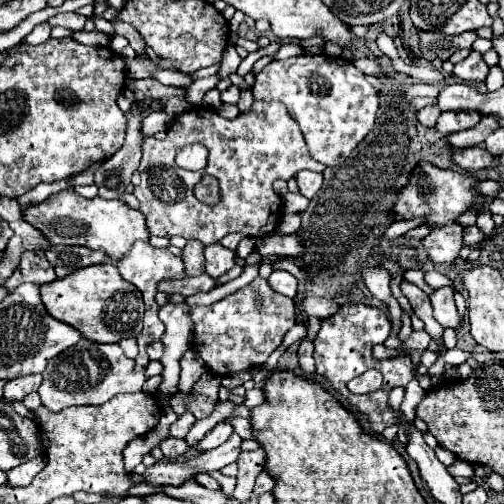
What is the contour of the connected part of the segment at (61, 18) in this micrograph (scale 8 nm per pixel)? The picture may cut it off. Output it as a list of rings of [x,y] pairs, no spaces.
[[[58,13],[54,17],[48,19],[50,27],[68,27],[72,31],[82,31],[84,23],[86,23],[86,17],[80,15],[80,13]]]

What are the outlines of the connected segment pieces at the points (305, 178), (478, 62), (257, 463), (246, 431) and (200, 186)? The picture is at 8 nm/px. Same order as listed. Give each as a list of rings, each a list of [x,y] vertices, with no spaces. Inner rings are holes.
[[[300,171],[296,175],[296,181],[298,181],[298,187],[300,187],[300,193],[308,199],[312,199],[316,195],[316,191],[320,189],[322,185],[322,173],[314,173],[314,171]]]
[[[472,51],[466,59],[462,59],[460,63],[454,65],[454,75],[460,77],[462,81],[484,81],[488,75],[488,65],[484,61],[484,57],[476,51]]]
[[[264,449],[242,451],[240,457],[238,457],[238,477],[236,477],[238,485],[236,485],[236,493],[232,497],[236,497],[238,501],[246,503],[252,497],[254,481],[264,471],[264,467],[266,467]]]
[[[234,417],[234,419],[226,419],[226,421],[232,421],[232,427],[234,427],[234,431],[242,437],[242,439],[254,439],[254,429],[252,429],[252,425],[250,425],[250,421],[248,419],[244,419],[244,417]]]
[[[204,175],[194,187],[194,195],[206,205],[216,205],[220,201],[220,185],[212,175]]]

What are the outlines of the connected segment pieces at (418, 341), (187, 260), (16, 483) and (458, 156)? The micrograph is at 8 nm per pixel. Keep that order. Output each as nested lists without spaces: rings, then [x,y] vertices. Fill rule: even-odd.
[[[414,331],[410,335],[410,339],[402,343],[402,349],[420,349],[420,351],[424,351],[424,349],[428,349],[430,341],[432,341],[432,337],[426,331]]]
[[[188,241],[182,251],[182,261],[186,265],[188,275],[202,275],[204,273],[204,245],[200,241]]]
[[[38,455],[32,461],[14,467],[12,471],[6,473],[8,485],[10,487],[26,487],[26,485],[30,485],[34,481],[34,477],[44,469],[44,465],[46,465],[46,459],[42,455]]]
[[[450,147],[448,151],[450,151],[450,159],[466,171],[478,171],[478,169],[490,167],[494,161],[492,153],[488,153],[482,147],[466,147],[466,149]]]

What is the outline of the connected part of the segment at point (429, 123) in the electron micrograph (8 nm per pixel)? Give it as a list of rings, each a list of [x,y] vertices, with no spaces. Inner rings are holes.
[[[428,105],[428,107],[424,107],[424,109],[420,109],[418,113],[416,113],[416,117],[418,117],[418,121],[424,125],[424,127],[434,127],[434,123],[436,123],[436,119],[440,117],[440,109],[436,109],[436,105]]]

